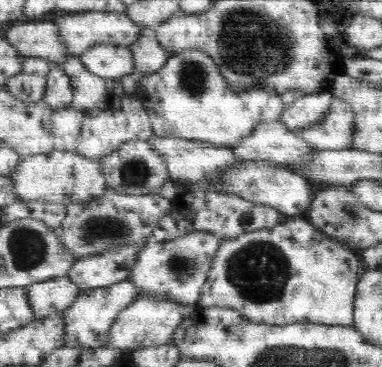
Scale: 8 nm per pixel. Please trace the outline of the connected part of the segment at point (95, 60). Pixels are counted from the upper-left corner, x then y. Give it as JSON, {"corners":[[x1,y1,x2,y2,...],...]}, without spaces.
{"corners":[[91,46,79,56,89,72,113,82,135,70,131,51,126,46]]}

